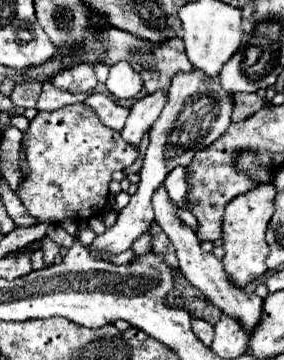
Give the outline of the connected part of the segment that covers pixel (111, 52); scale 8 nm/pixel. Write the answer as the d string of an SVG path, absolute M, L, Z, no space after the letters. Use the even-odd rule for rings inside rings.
M106 28L102 36L94 36L90 30L88 30L88 38L86 38L86 44L82 48L78 48L74 54L70 56L62 56L60 52L56 52L54 56L60 56L64 60L64 66L72 66L76 62L106 62L106 64L116 64L120 60L128 60L140 74L142 74L142 80L144 80L144 88L148 94L154 94L158 90L162 92L168 92L168 86L172 82L172 78L180 72L192 72L192 64L190 60L186 58L186 52L184 52L184 44L180 38L174 38L174 40L168 40L166 44L162 44L162 48L154 48L154 44L146 44L144 40L138 40L136 36L130 36L118 28Z

